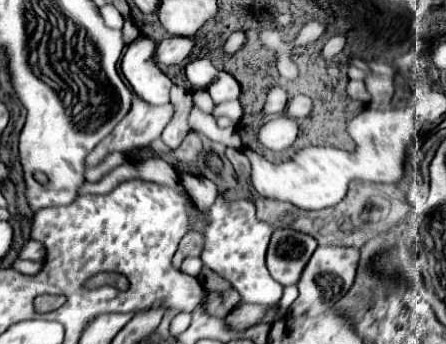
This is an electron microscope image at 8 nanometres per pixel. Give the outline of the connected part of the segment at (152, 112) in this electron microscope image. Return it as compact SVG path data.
M132 95L132 109L126 117L116 125L116 129L92 149L86 159L86 165L96 165L112 151L128 151L134 147L146 147L154 139L160 137L164 127L172 121L174 109L172 103L152 107L142 101L138 95Z

